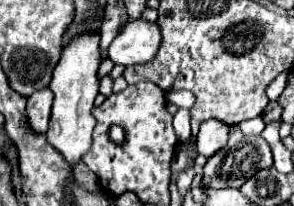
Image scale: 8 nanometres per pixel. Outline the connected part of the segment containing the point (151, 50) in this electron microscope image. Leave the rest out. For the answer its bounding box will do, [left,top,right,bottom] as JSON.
[109,20,159,66]

